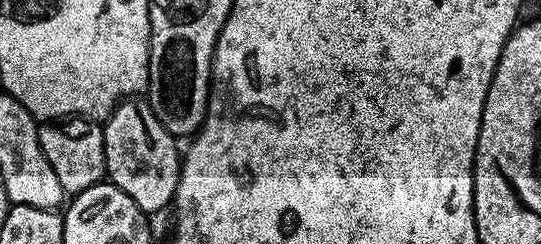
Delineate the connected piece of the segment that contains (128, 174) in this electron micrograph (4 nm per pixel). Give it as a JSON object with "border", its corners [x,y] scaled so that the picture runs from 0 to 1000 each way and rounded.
{"border":[[[237,402],[224,414],[207,451],[205,471],[196,480],[190,508],[190,578],[194,582],[194,664],[198,668],[196,717],[201,725],[203,750],[213,754],[231,795],[238,795],[238,811],[246,811],[246,828],[253,828],[253,844],[262,869],[285,877],[285,869],[298,865],[307,836],[311,848],[322,824],[331,742],[335,607],[323,594],[329,590],[325,561],[316,557],[312,533],[305,533],[305,516],[298,516],[298,500],[290,500],[290,467],[283,467],[270,406]]]}

